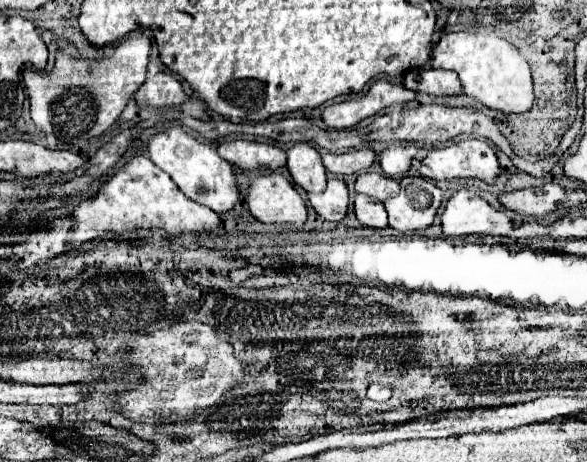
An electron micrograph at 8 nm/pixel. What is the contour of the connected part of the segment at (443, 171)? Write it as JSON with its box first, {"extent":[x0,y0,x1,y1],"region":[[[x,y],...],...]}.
{"extent":[413,138,501,184],"region":[[[459,138],[447,142],[445,148],[435,148],[427,154],[425,160],[415,160],[413,168],[431,180],[453,180],[453,178],[479,178],[487,184],[495,184],[495,178],[501,174],[499,160],[491,146],[479,138]]]}

